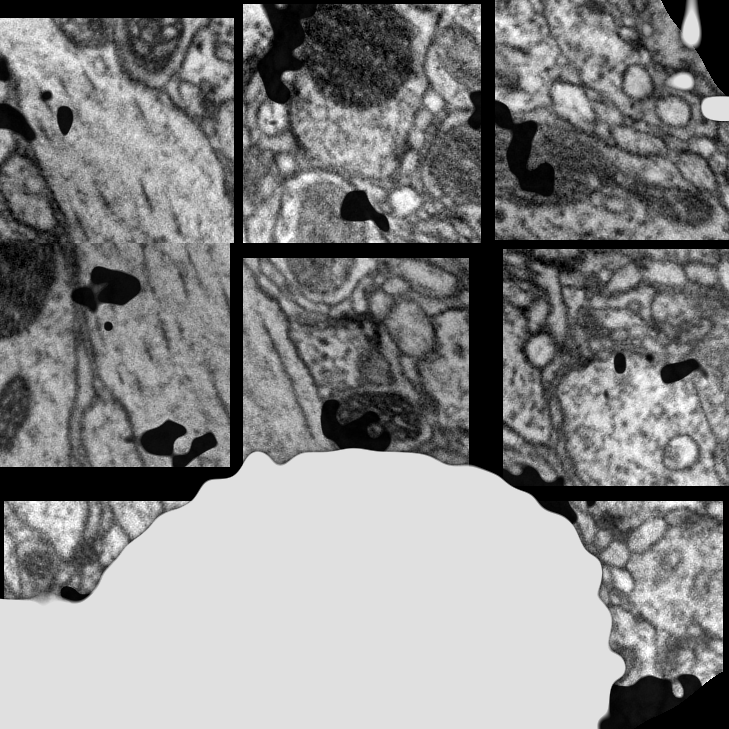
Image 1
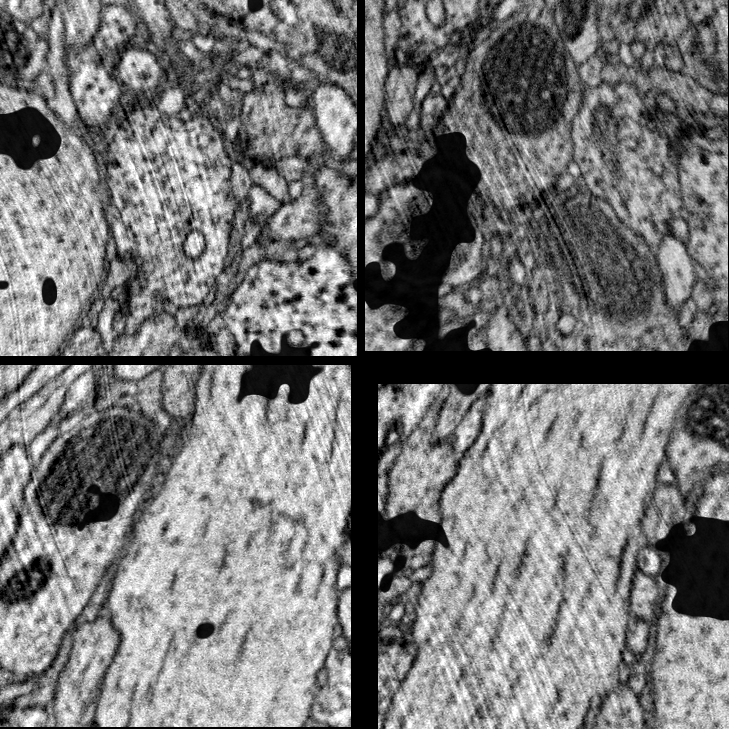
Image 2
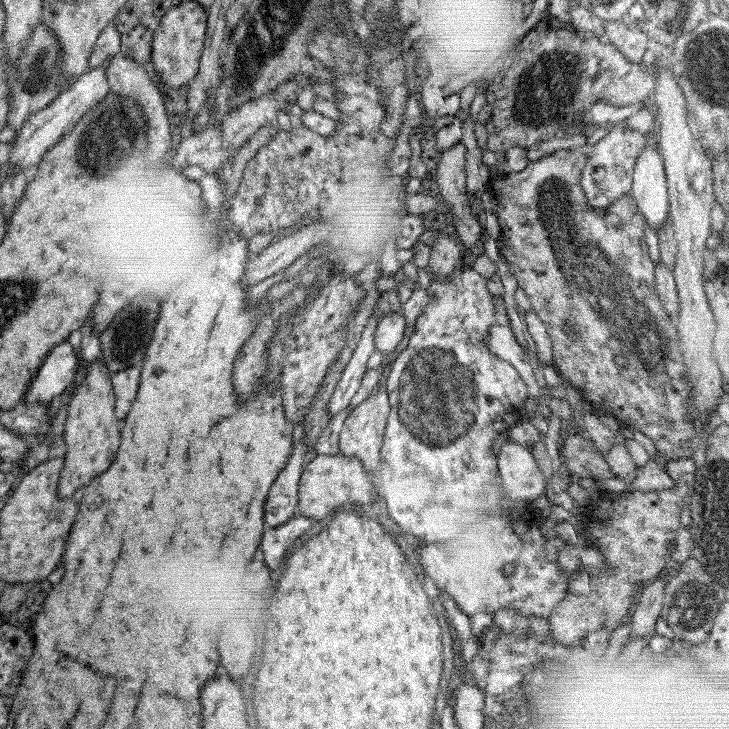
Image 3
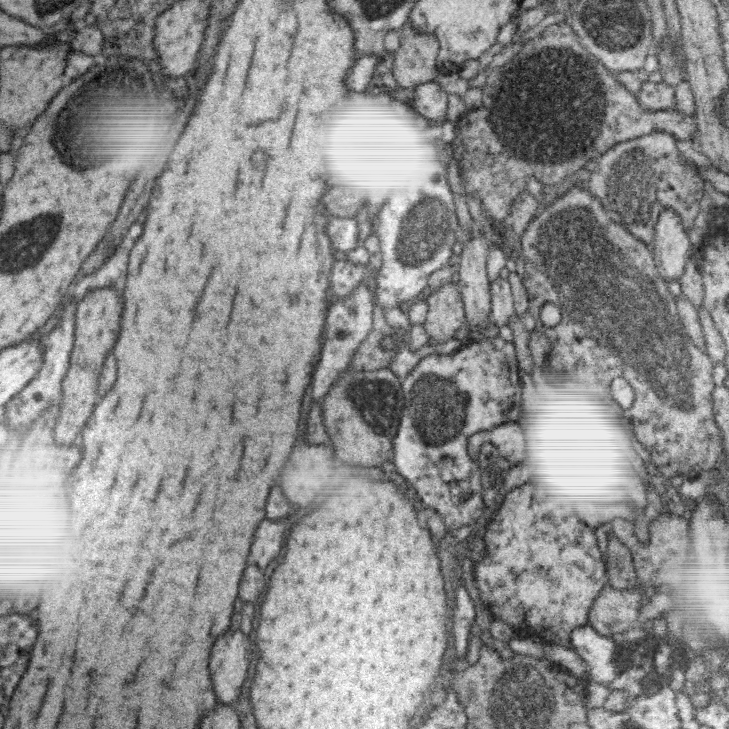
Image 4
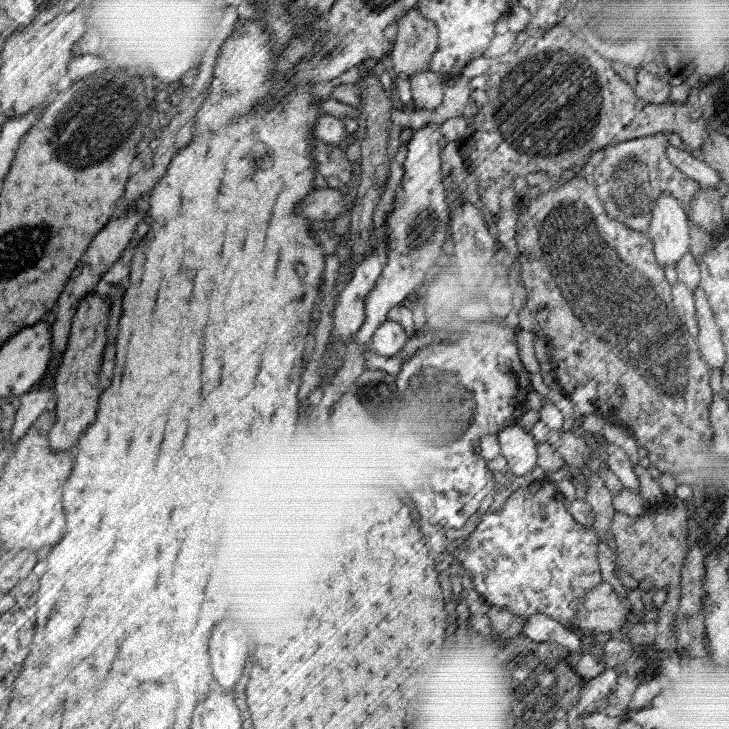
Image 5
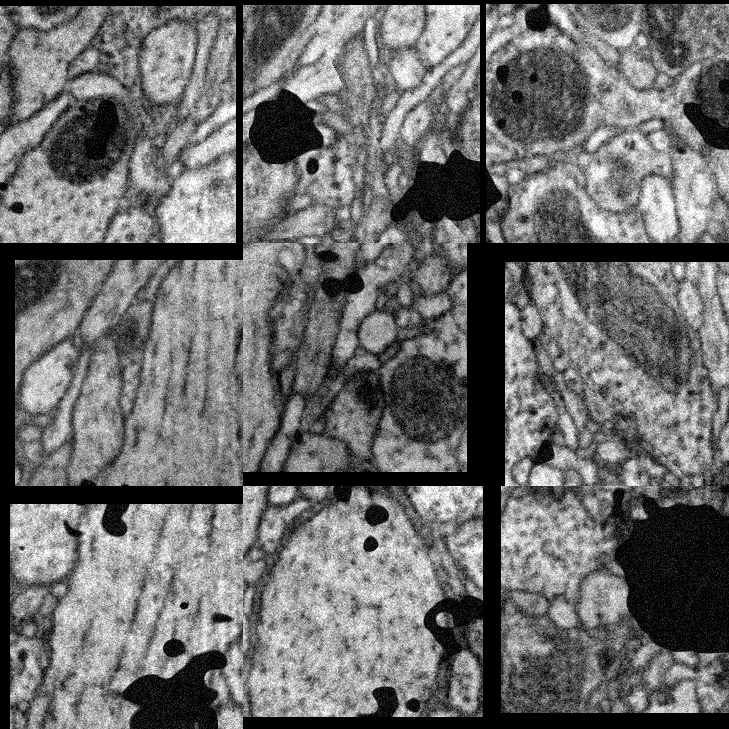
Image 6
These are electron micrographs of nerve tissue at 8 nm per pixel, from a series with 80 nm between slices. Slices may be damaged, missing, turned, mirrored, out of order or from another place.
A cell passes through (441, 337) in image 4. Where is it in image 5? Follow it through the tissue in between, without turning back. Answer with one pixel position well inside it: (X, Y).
(441, 304)

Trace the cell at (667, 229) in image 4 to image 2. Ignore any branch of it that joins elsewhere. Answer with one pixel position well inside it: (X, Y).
(675, 261)

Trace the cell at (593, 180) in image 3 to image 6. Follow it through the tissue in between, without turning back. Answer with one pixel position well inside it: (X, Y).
(617, 168)

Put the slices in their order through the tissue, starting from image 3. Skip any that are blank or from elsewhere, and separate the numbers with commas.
3, 6, 5, 4, 1, 2

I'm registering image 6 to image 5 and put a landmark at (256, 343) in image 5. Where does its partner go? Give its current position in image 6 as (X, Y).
(245, 340)

